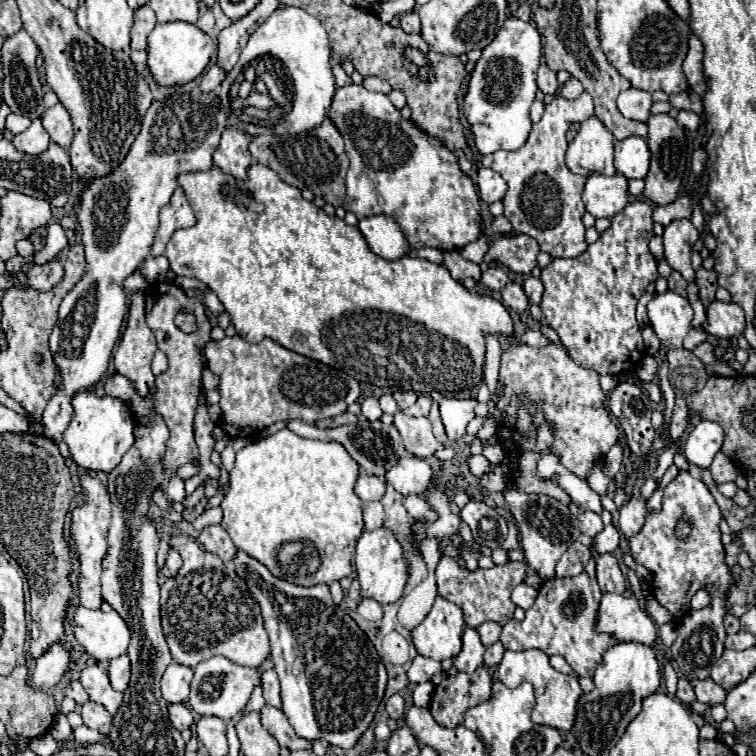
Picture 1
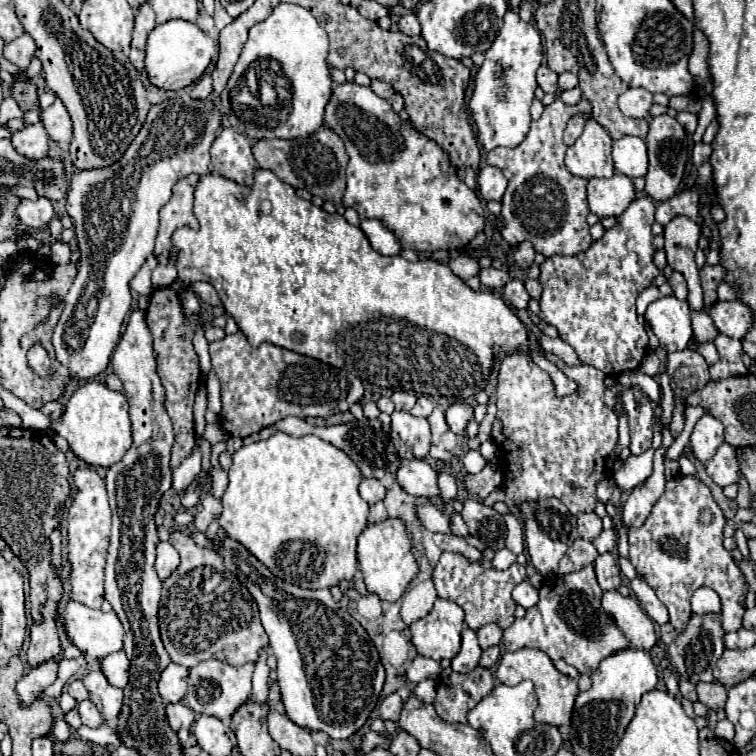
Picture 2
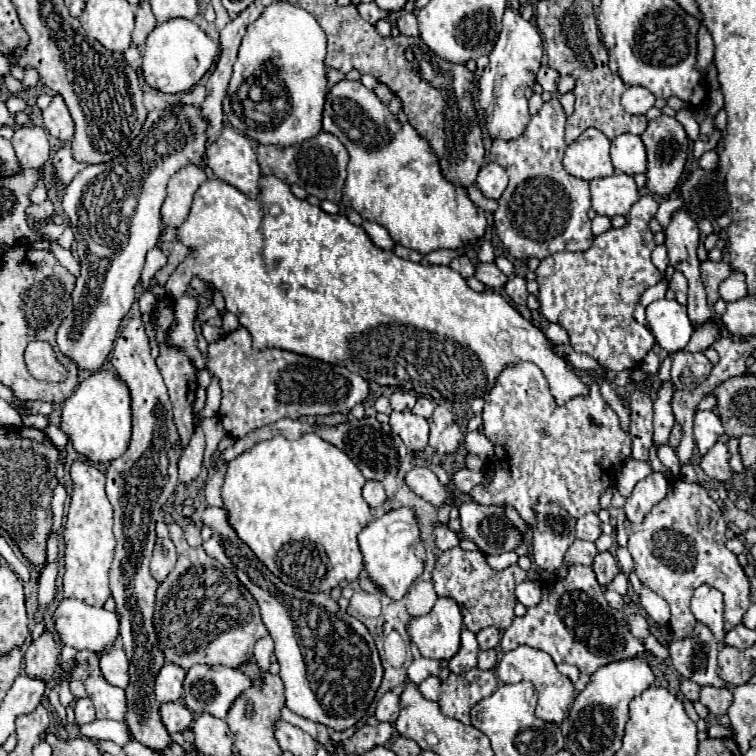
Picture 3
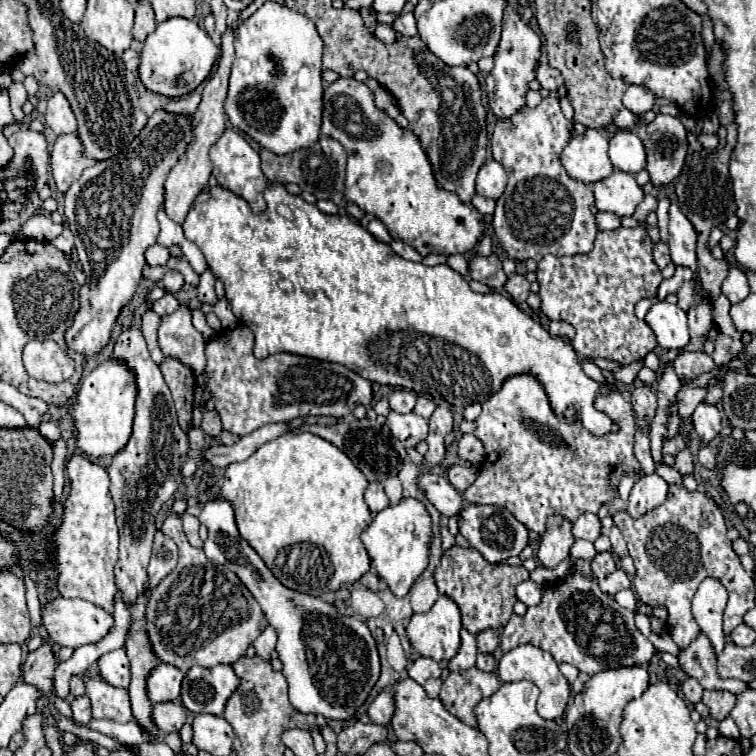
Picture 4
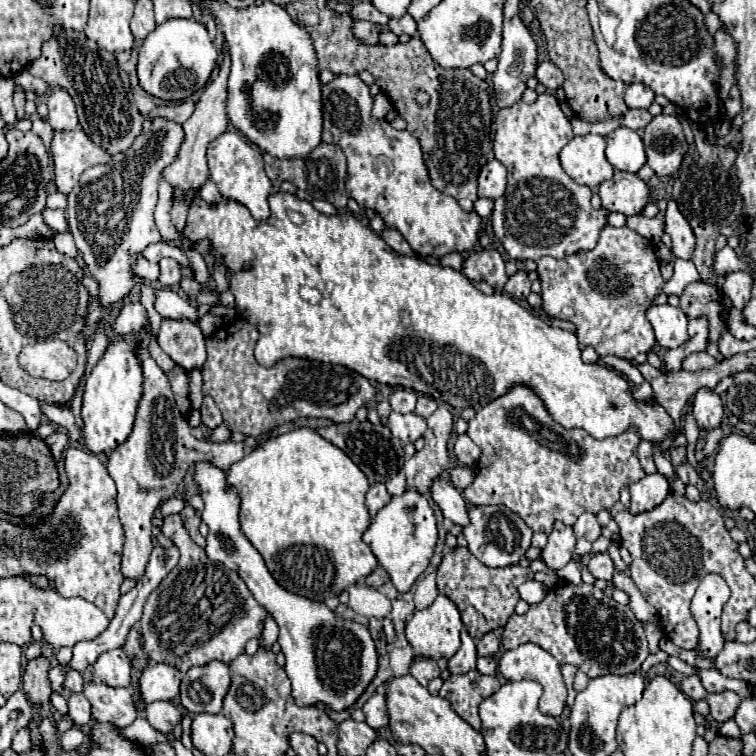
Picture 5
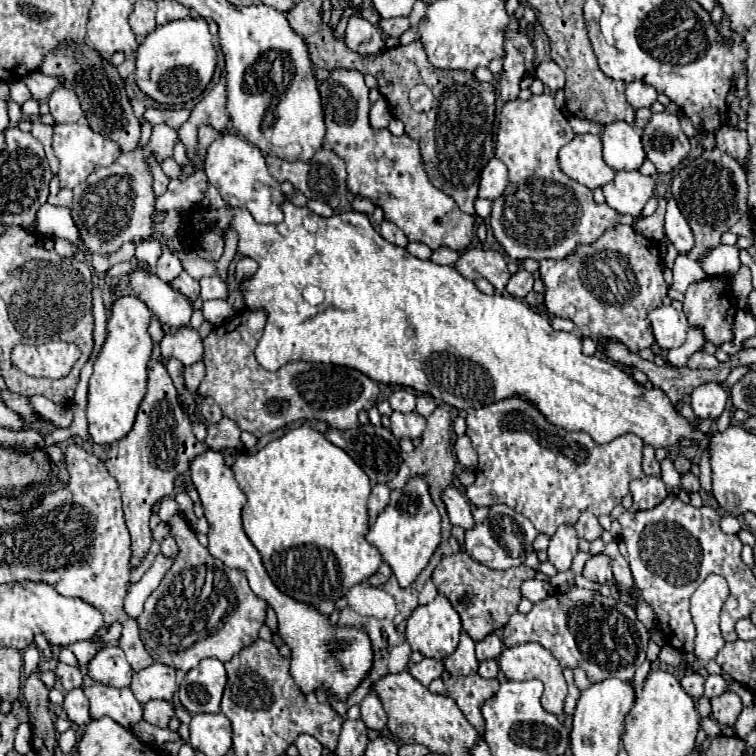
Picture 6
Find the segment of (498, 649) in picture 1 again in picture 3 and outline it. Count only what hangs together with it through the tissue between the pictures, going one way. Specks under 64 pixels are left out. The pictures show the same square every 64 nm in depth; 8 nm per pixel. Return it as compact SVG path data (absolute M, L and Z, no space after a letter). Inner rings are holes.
M484 650L478 654L478 668L480 670L494 670L496 668L496 650Z

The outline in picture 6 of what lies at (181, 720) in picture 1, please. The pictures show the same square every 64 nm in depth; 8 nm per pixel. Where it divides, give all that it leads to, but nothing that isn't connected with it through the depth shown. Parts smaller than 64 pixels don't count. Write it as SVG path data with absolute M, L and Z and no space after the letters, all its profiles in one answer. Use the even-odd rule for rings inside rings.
M150 700L144 704L144 720L158 728L168 728L168 720L174 716L174 708L166 700Z

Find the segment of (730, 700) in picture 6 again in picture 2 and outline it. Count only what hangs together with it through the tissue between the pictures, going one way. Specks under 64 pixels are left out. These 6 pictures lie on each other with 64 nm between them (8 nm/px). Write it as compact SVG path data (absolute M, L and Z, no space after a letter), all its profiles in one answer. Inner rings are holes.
M718 682L698 684L696 690L698 690L698 700L702 704L706 704L710 710L724 710L728 692L726 692L726 688L722 684L718 684Z

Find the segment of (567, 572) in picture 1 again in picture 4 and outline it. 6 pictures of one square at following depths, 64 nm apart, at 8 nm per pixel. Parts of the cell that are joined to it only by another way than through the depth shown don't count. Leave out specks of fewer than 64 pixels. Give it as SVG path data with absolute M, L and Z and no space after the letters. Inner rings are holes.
M576 540L572 550L570 550L570 556L574 560L578 558L584 558L584 560L592 560L596 556L596 550L594 550L594 544L588 542L588 540Z

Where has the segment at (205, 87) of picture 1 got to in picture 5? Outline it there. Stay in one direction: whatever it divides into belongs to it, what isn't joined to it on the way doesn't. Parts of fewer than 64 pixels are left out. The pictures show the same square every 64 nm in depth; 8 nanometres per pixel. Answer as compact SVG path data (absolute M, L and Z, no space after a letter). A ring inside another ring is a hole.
M186 100L186 102L178 102L178 104L166 104L166 106L158 106L150 112L150 118L168 118L172 122L186 122L190 118L190 114L194 112L194 102Z

